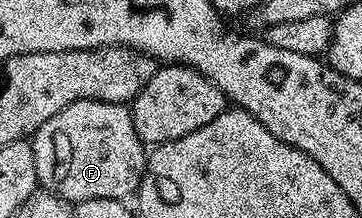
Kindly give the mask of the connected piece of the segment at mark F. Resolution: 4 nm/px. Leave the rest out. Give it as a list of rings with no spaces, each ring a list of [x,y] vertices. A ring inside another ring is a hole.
[[[98,100],[71,102],[71,106],[39,126],[31,143],[40,187],[70,202],[132,197],[145,172],[147,148],[139,134],[135,134],[132,111],[123,104]]]

